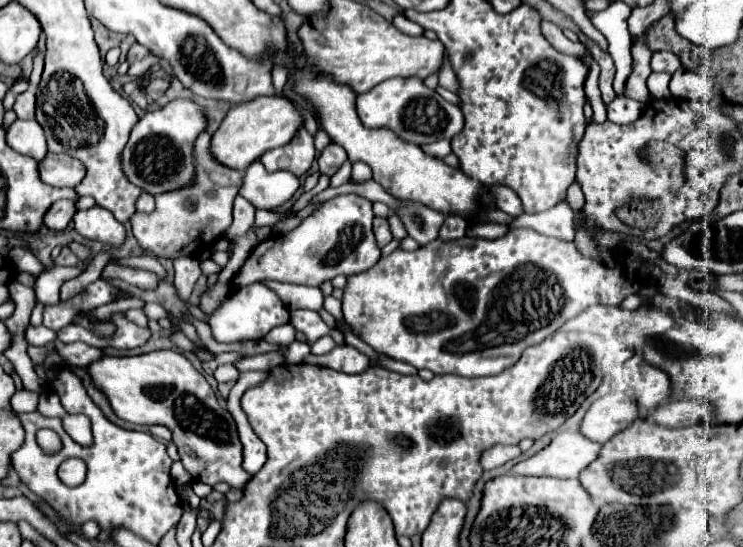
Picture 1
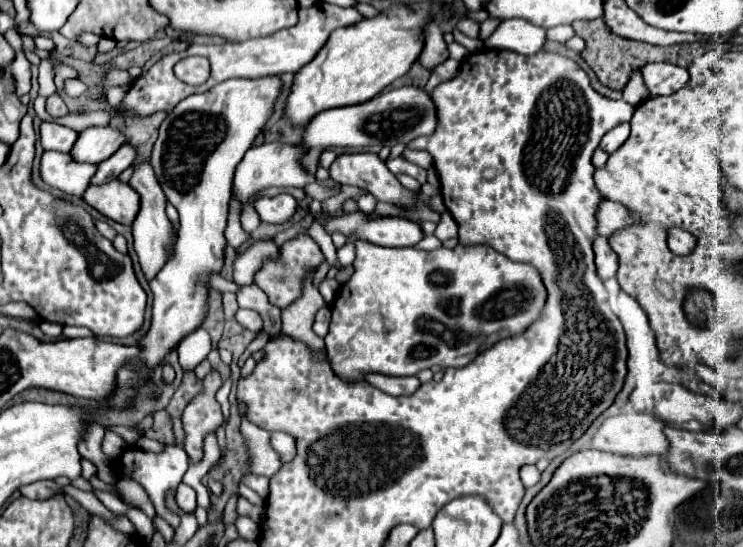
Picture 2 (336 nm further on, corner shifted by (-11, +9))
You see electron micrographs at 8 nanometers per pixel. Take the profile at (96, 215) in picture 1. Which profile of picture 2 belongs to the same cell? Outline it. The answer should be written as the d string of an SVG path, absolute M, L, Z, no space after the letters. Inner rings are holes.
M118 178L98 186L88 186L88 190L84 192L84 200L92 208L120 224L132 224L140 210L138 192Z

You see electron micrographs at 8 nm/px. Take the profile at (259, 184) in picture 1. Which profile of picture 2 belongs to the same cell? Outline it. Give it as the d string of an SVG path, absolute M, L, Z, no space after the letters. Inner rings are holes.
M278 194L272 198L258 198L256 212L262 222L268 224L284 224L288 222L298 208L298 202L290 194Z

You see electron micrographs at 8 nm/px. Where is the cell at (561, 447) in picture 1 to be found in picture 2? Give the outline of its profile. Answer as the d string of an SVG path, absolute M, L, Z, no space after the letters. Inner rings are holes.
M618 414L604 420L592 440L592 448L612 454L664 454L668 450L664 426L652 414Z

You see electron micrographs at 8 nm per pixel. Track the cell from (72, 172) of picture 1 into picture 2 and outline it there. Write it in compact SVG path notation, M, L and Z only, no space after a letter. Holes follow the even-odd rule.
M94 126L80 132L76 146L70 154L72 158L78 158L78 162L100 164L106 158L110 158L124 142L126 136L120 130L112 126Z

